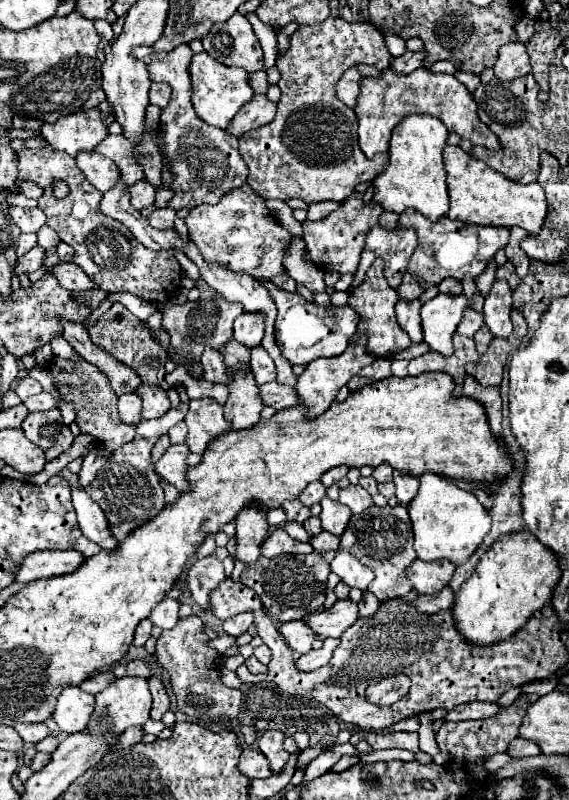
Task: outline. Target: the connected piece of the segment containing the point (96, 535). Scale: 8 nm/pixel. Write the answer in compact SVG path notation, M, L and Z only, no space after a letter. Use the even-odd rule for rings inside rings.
M81 486L71 488L71 502L77 512L81 532L89 540L97 542L103 550L115 550L115 546L119 542L111 536L111 532L107 528L107 520L103 516L103 510L99 508L99 504L95 504Z

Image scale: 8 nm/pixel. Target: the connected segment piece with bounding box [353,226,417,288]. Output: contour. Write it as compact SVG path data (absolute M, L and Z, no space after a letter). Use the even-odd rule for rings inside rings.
M373 226L367 232L365 238L365 248L361 254L359 268L355 272L353 286L361 284L365 278L367 268L373 264L375 258L385 260L385 278L391 284L391 288L397 288L401 284L401 278L407 272L407 264L411 254L417 248L417 234L415 228L383 228L383 226Z

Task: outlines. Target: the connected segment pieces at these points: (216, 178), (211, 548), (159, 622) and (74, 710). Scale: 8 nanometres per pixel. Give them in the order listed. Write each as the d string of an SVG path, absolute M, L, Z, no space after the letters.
M181 44L179 48L171 50L163 60L151 62L147 66L149 76L153 82L167 82L173 88L173 96L169 104L163 108L161 114L161 132L165 138L163 152L169 158L169 166L175 172L173 190L175 198L169 202L171 208L195 208L201 204L215 204L219 202L229 190L235 190L247 182L247 166L237 150L237 138L227 136L225 130L213 128L205 124L193 110L191 104L191 80L187 66L191 62L193 50L189 44Z
M209 534L207 536L205 542L199 546L196 550L196 558L197 559L202 559L206 556L212 555L216 549L216 544L215 544L215 534Z
M163 598L149 614L149 620L153 626L159 626L159 628L173 628L179 620L179 602L177 600L171 600L171 598Z
M71 686L59 694L53 720L65 734L75 734L87 728L93 710L95 696L83 692L79 686Z

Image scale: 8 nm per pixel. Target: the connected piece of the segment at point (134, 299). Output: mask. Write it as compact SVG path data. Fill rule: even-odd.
M128 292L111 293L90 316L90 322L94 324L96 320L105 313L114 302L123 304L132 314L137 316L142 322L146 321L150 315L157 310L157 304L147 302Z

